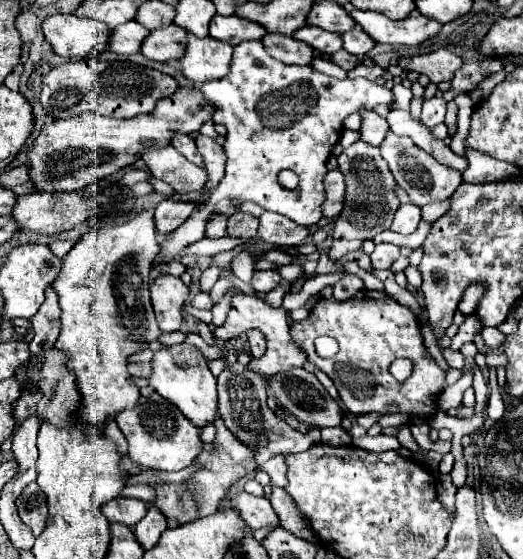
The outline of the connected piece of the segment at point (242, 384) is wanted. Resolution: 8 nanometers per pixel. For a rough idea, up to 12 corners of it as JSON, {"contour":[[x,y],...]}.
{"contour":[[248,366],[218,376],[226,428],[258,464],[284,450],[306,450],[302,434],[266,404],[266,382]]}

